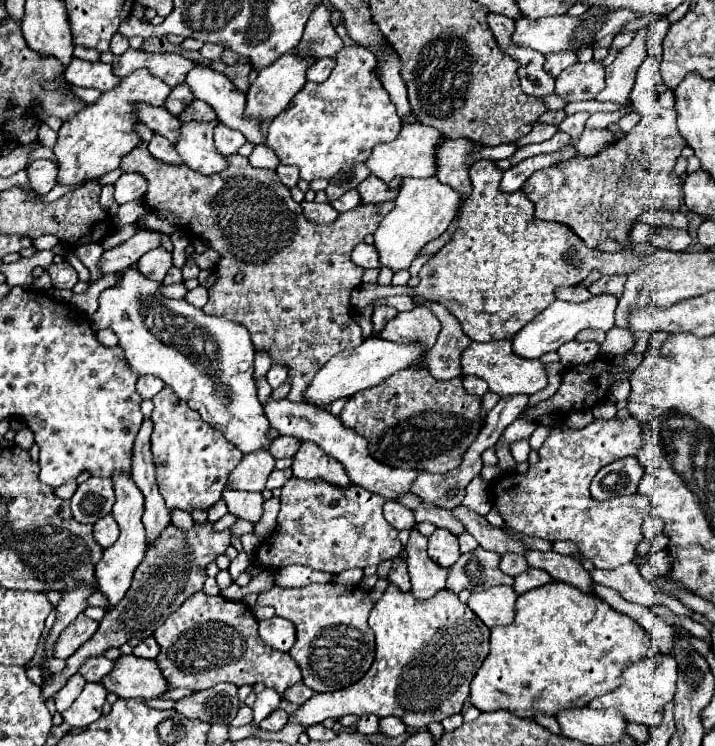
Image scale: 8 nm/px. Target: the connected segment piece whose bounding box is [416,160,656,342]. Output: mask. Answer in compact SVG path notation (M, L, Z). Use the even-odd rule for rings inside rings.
M478 160L470 166L472 194L466 198L464 208L460 208L458 228L454 230L450 242L440 248L418 272L420 284L416 292L426 300L436 300L446 306L462 324L462 330L478 342L512 338L524 324L536 318L548 304L554 302L554 288L558 286L576 286L580 284L594 268L598 268L604 276L610 274L630 274L638 268L656 262L656 256L634 256L630 252L606 254L582 244L582 240L566 226L556 222L536 220L534 204L524 196L522 190L502 192L500 180L504 170L496 166L494 160Z

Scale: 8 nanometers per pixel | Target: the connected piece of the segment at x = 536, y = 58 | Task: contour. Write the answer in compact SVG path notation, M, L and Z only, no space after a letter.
M506 48L506 54L518 60L518 78L526 94L538 98L554 92L554 78L544 72L544 54L536 50L518 52L516 48Z

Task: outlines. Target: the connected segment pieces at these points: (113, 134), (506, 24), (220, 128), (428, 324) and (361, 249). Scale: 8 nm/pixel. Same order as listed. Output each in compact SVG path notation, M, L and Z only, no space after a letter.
M138 70L122 78L122 82L114 90L104 92L96 104L82 108L68 122L64 122L54 146L54 154L58 158L56 182L74 186L84 180L98 178L106 172L116 170L120 164L120 158L140 142L138 134L134 132L136 116L130 104L148 102L152 106L162 106L168 92L170 92L170 86L166 86L160 78L152 76L148 70Z
M488 12L486 16L490 30L494 32L494 38L498 42L498 46L506 46L510 42L510 34L514 30L514 20L508 16L500 16L496 12Z
M218 124L214 128L214 144L216 144L216 150L222 154L222 156L230 156L230 154L236 154L238 148L244 144L244 134L242 132L236 132L224 124Z
M416 306L414 310L400 312L392 318L378 336L394 342L422 342L430 350L440 332L438 318L424 306Z
M362 242L358 248L354 248L352 262L362 268L380 268L380 254L372 244Z

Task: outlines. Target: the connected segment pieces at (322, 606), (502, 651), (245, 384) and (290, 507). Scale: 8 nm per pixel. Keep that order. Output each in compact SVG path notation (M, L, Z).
M308 584L304 588L280 588L274 586L270 592L259 594L257 606L274 606L276 614L288 618L296 626L296 644L290 650L290 656L302 668L302 678L308 688L314 692L334 692L358 682L374 660L374 632L368 626L368 614L374 602L368 598L368 592L360 586L342 586L342 584Z
M552 582L552 584L546 584L544 588L534 588L532 592L524 592L524 596L518 596L516 600L516 618L512 624L508 626L496 626L492 628L492 636L490 636L490 654L486 656L486 660L482 662L480 670L476 672L472 684L470 684L470 702L482 710L482 712L492 712L492 710L510 710L512 714L520 716L520 718L532 718L532 712L544 712L544 714L550 714L554 716L556 712L564 710L564 708L580 708L580 706L586 706L592 698L600 696L600 694L606 694L606 692L612 692L614 688L618 688L622 684L622 678L620 678L620 672L624 668L628 668L628 664L636 662L636 660L642 660L648 652L648 648L652 646L652 636L636 622L632 620L630 616L626 614L620 614L616 612L610 604L606 604L602 598L598 598L594 592L580 592L580 588L574 588L566 582Z
M136 264L122 270L114 286L100 292L100 308L90 320L96 332L100 328L114 328L114 334L118 336L118 346L124 350L124 358L134 374L138 376L152 374L164 380L164 384L168 384L182 400L186 400L192 410L200 412L202 420L206 420L218 432L222 432L244 454L270 446L270 440L266 440L270 424L262 412L262 404L258 402L256 386L252 382L254 372L252 340L248 330L244 330L240 324L208 316L200 308L188 304L186 300L172 300L164 296L162 282L156 284L154 280L144 278L144 274L136 268Z
M290 478L282 486L280 500L278 528L254 554L254 562L264 568L276 570L290 564L304 564L328 574L340 574L348 568L378 566L380 562L398 556L402 550L398 530L383 516L386 500L358 484L336 488L336 484L328 484L326 480Z

